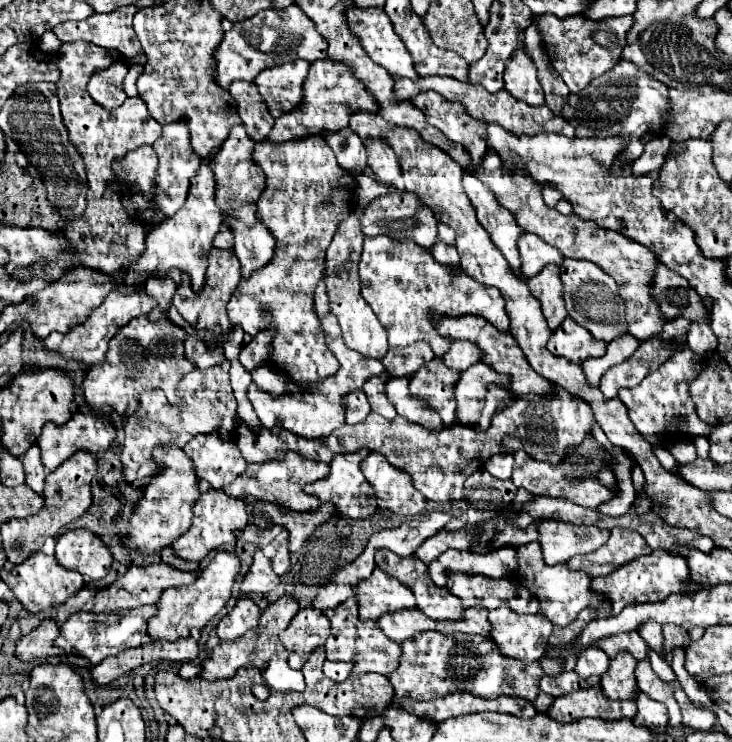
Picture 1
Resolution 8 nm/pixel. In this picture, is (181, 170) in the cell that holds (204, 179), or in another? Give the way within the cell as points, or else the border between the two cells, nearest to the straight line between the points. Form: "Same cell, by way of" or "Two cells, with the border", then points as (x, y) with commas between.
Two cells, with the border (167, 218), (172, 217), (173, 214), (176, 214), (176, 211), (179, 211), (184, 206), (189, 193), (191, 178), (196, 174), (203, 160)

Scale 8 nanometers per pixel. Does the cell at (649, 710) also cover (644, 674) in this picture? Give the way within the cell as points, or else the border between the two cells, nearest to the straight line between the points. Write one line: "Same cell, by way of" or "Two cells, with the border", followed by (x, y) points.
Two cells, with the border (639, 692), (644, 692), (645, 696), (649, 697), (649, 700), (659, 701), (661, 704), (665, 705), (665, 708), (668, 708), (669, 726)

